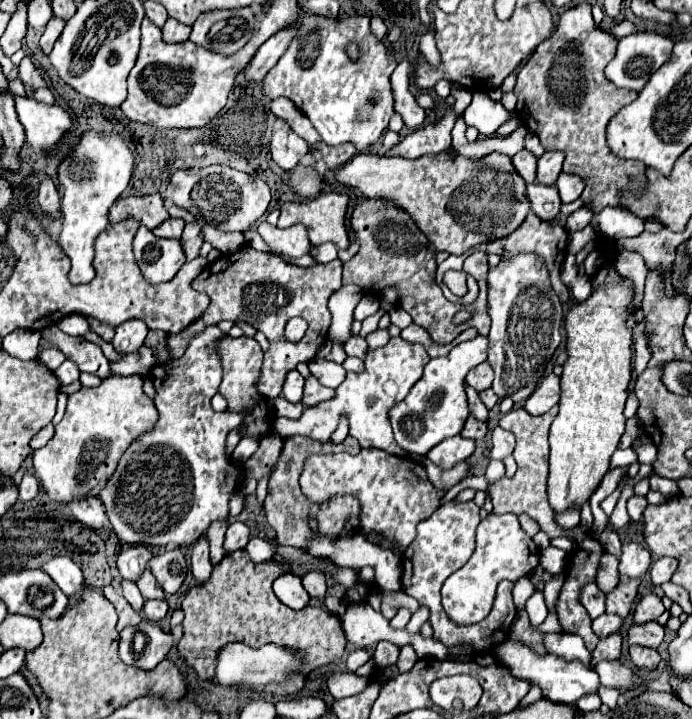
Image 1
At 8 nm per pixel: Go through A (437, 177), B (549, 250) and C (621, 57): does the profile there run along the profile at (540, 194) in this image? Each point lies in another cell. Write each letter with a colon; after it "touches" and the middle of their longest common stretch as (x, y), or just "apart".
A: touches (527, 198)
B: touches (539, 217)
C: apart

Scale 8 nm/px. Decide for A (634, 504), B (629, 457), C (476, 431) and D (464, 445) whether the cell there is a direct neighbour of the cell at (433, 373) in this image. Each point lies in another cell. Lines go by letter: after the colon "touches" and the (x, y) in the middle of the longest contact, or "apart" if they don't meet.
A: apart
B: apart
C: touches (463, 424)
D: touches (441, 441)

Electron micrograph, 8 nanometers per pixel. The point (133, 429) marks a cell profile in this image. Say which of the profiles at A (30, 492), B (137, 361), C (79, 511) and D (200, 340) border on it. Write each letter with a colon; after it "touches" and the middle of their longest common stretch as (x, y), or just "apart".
A: touches (38, 480)
B: touches (127, 376)
C: touches (81, 498)
D: touches (132, 443)

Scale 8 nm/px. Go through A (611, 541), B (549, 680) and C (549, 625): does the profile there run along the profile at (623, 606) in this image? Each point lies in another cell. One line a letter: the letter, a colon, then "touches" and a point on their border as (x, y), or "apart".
A: apart
B: apart
C: apart

